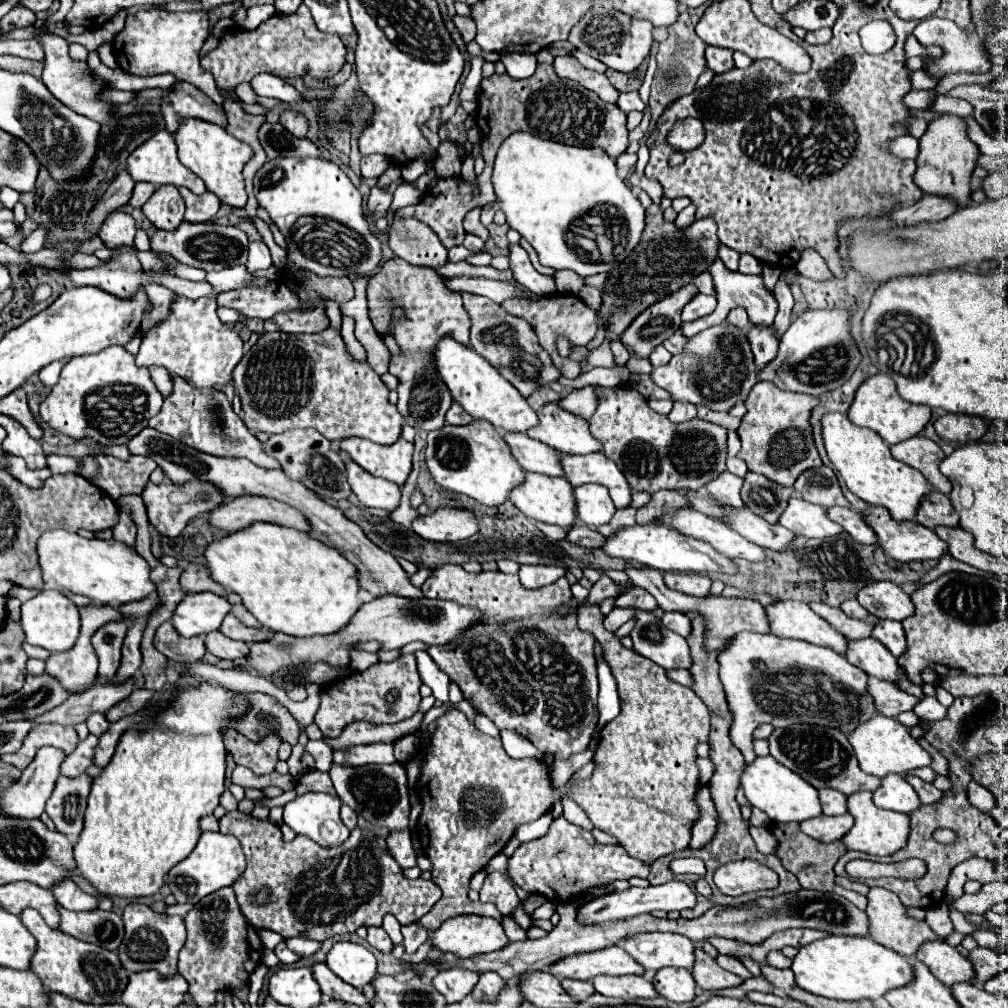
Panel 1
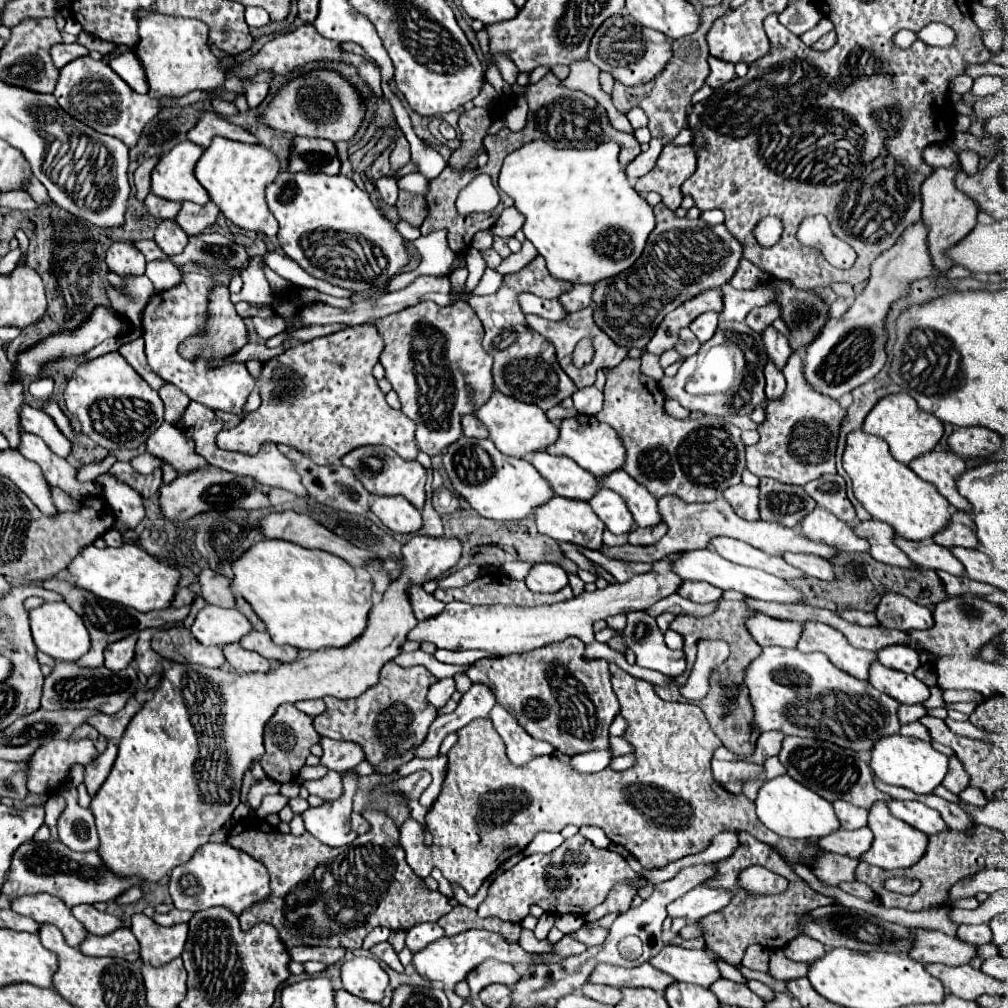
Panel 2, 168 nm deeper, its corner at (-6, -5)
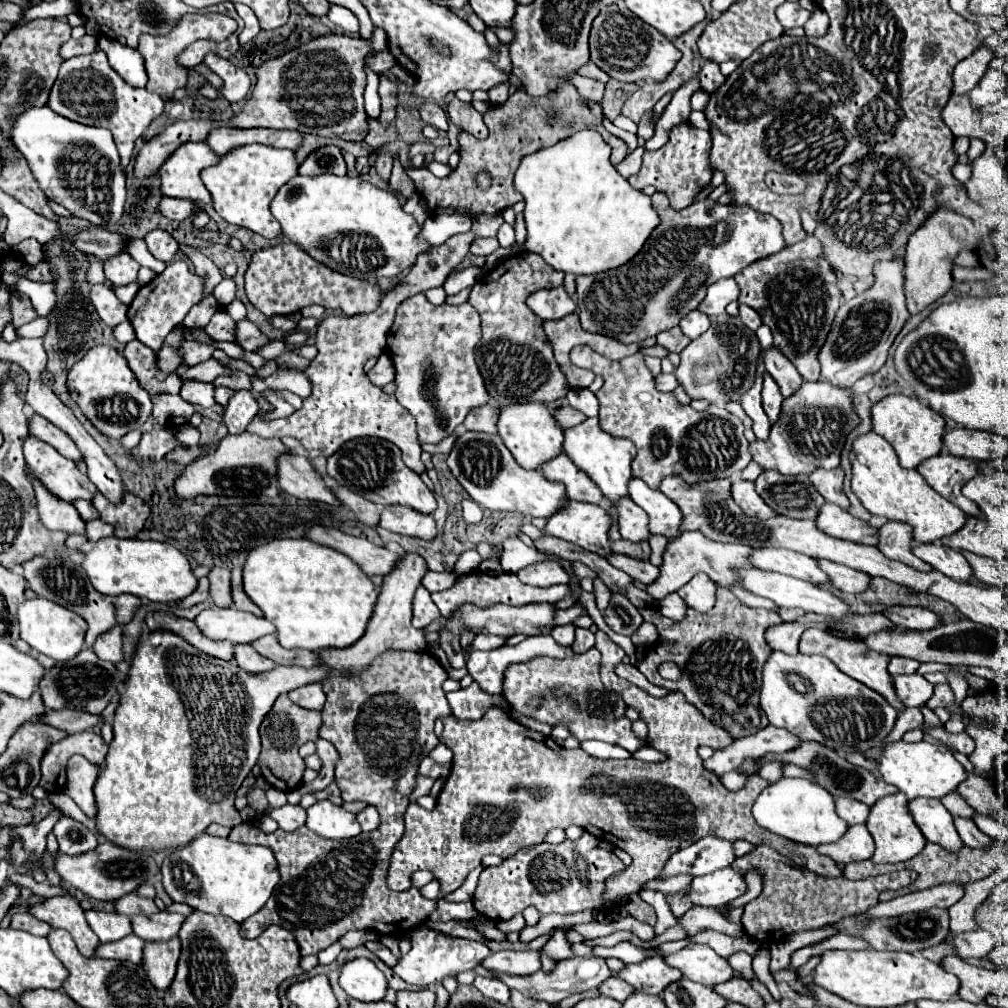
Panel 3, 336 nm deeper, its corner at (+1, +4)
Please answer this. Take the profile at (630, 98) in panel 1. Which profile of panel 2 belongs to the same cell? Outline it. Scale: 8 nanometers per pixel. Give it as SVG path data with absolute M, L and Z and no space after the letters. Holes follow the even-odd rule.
M634 107L634 109L630 109L630 111L626 113L626 117L628 117L628 121L630 121L630 125L632 125L634 129L646 127L646 117L642 115L642 109L640 109L640 107Z

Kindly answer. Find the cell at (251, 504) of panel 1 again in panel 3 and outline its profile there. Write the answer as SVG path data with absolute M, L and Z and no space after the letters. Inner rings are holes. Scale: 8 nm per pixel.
M311 526L311 530L307 530L305 538L309 538L311 542L329 546L329 548L349 556L367 576L389 574L393 570L393 566L397 564L397 560L401 558L399 554L389 552L383 546L377 546L377 544L365 540L365 538L349 536L349 534L335 530L335 528Z

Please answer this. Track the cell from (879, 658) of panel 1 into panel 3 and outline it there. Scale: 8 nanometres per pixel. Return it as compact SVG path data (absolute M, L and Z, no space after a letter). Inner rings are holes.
M895 674L893 688L905 706L923 706L933 696L933 684L921 674Z

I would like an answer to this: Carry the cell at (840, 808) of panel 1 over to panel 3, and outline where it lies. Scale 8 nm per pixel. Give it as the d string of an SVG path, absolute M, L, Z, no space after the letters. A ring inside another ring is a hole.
M835 798L835 806L837 806L837 814L851 826L851 824L861 824L867 820L869 814L869 806L859 802L859 800L851 800L851 798Z

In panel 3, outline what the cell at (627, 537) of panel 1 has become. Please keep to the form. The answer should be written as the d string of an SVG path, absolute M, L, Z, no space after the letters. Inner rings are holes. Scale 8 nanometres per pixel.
M743 568L743 570L737 570L737 576L739 576L739 584L749 590L751 594L757 594L757 596L763 596L763 598L769 598L773 600L777 606L785 606L785 608L801 608L805 612L817 612L817 614L829 614L829 616L835 616L835 618L841 618L843 614L849 612L847 604L837 598L833 592L821 588L821 586L815 586L811 582L803 582L799 578L791 578L791 576L785 576L785 574L779 574L779 572L769 572L769 570L759 570L759 568Z

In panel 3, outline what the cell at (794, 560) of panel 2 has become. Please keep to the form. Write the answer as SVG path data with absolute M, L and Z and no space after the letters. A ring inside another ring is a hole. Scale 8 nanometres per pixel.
M817 560L821 570L829 576L831 584L843 592L849 592L849 594L857 594L857 592L863 592L869 584L869 576L859 572L859 570L851 570L847 566L839 566L835 562L823 562L823 560Z

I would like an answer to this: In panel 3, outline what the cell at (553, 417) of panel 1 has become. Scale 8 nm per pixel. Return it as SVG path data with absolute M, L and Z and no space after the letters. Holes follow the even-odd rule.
M587 418L579 426L573 426L571 430L563 430L563 436L565 436L563 452L575 462L575 466L585 470L593 478L593 482L607 498L615 500L615 498L627 496L627 480L633 476L631 460L635 456L635 446L631 440L615 438L607 434L599 426L599 418Z

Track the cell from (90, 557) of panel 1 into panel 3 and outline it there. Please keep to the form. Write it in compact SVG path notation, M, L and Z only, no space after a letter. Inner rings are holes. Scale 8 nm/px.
M115 536L101 538L93 546L93 550L85 552L81 566L95 590L111 596L133 594L151 602L171 604L189 596L197 586L197 578L191 572L189 560L177 548L155 540L133 540Z

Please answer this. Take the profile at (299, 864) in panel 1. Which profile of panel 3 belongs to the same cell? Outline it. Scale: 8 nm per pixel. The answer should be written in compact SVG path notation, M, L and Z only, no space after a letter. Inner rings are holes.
M387 650L375 658L367 672L357 676L339 676L333 674L323 682L323 692L327 702L321 710L323 724L319 736L329 740L341 754L341 760L335 766L335 780L341 788L341 798L345 802L365 802L373 804L381 816L381 828L347 838L343 842L327 842L327 838L311 832L307 826L301 826L293 832L277 830L273 834L263 832L251 820L243 822L229 832L229 840L241 844L263 844L273 850L277 868L281 874L279 886L275 886L267 904L255 912L251 918L241 922L241 934L245 938L259 936L269 924L283 926L295 934L299 940L301 954L317 954L319 950L337 942L349 930L373 930L379 934L405 936L415 926L419 926L431 912L437 910L437 900L427 900L419 894L417 888L403 892L389 890L387 886L387 866L391 864L391 854L399 838L403 836L403 814L409 804L409 794L415 786L419 762L439 744L439 738L433 732L433 724L439 716L449 716L449 704L441 684L447 680L445 668L429 652L403 652Z

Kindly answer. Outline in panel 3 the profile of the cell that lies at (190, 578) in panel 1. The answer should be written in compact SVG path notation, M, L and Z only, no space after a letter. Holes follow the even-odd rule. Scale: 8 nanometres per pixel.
M213 566L209 572L209 598L217 606L231 606L231 582L229 582L229 570Z

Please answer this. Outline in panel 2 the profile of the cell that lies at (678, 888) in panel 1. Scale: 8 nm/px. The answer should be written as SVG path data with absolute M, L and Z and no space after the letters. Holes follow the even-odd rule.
M696 887L694 891L688 891L686 895L678 897L670 903L670 917L684 917L688 921L702 919L710 913L720 911L732 901L734 893L728 889L716 889L716 887Z

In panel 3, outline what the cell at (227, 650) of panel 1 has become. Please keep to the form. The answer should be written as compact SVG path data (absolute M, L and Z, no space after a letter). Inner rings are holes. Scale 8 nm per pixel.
M235 644L235 660L237 660L239 668L243 668L247 672L253 672L253 674L271 670L275 666L275 662L271 662L269 658L255 652L249 644Z

